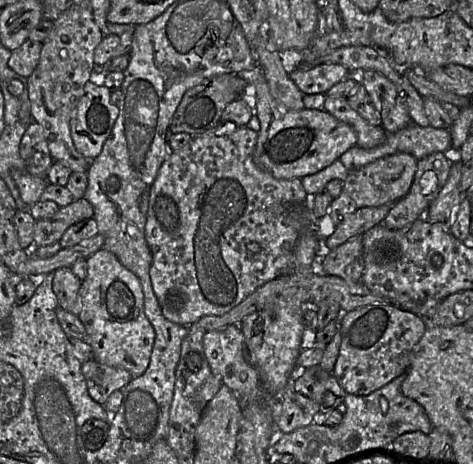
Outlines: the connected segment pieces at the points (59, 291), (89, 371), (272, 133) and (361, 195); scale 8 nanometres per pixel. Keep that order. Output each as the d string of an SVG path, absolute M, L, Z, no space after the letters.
M62 267L53 272L52 288L59 307L76 316L80 313L80 287L81 281L70 267Z
M92 357L83 360L81 370L90 397L102 406L114 391L122 390L132 379L127 370L103 365Z
M262 68L253 85L256 88L256 114L260 121L253 161L276 179L301 180L331 165L356 145L358 137L355 130L326 110L304 108L295 111L281 104L272 96Z
M396 153L379 158L356 170L349 171L343 182L343 190L356 203L357 207L378 207L394 204L410 190L417 171L418 159L408 153Z

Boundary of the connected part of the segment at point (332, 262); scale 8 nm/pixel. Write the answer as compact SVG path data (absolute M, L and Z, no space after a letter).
M362 235L331 250L322 263L322 269L327 275L360 282L364 271Z

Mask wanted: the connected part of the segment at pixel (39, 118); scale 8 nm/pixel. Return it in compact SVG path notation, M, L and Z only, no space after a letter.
M72 4L53 20L53 28L42 42L39 63L27 78L32 119L44 128L53 160L72 172L87 173L91 164L73 143L70 120L94 70L94 52L103 37L95 21L84 17L78 4Z

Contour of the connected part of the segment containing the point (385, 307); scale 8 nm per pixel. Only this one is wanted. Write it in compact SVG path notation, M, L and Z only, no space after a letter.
M371 304L343 312L339 320L341 345L331 372L346 393L365 396L408 371L414 348L428 321L392 304Z

